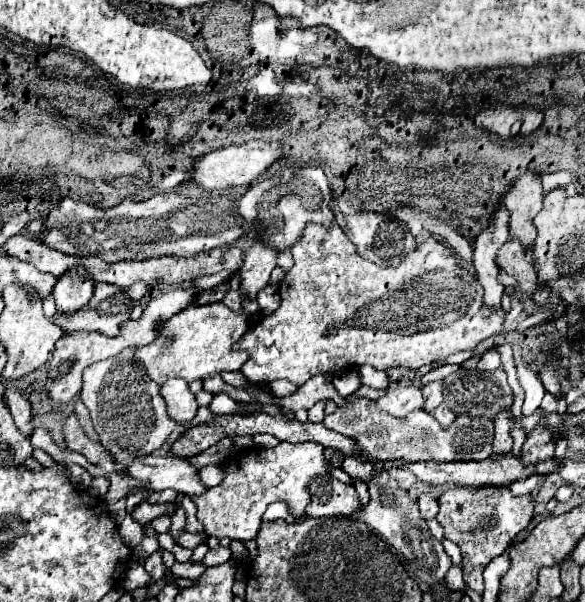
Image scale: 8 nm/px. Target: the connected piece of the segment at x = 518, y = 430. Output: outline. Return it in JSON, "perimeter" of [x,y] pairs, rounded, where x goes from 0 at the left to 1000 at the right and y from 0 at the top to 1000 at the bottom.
{"perimeter":[[[882,703],[874,711],[872,721],[877,728],[877,744],[874,751],[879,757],[887,757],[891,754],[892,741],[899,731],[897,716],[889,703]]]}

